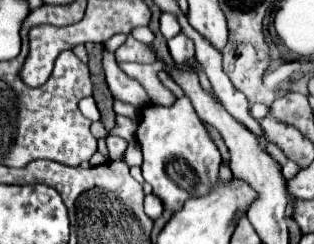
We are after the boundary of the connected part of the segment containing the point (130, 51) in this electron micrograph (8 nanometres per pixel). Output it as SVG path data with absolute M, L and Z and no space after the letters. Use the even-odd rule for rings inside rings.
M131 34L127 36L125 44L115 50L115 58L117 58L117 64L121 64L121 62L143 62L143 64L155 62L153 50L149 46L137 42Z

